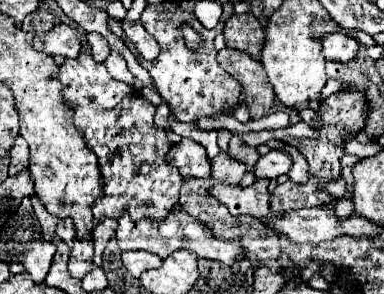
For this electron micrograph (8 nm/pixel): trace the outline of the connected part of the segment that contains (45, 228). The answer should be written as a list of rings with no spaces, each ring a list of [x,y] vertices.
[[[32,197],[32,207],[34,207],[34,213],[36,213],[36,217],[38,217],[38,221],[40,221],[40,227],[42,227],[42,239],[44,239],[44,241],[52,241],[58,219],[56,219],[54,215],[50,215],[36,197]]]

